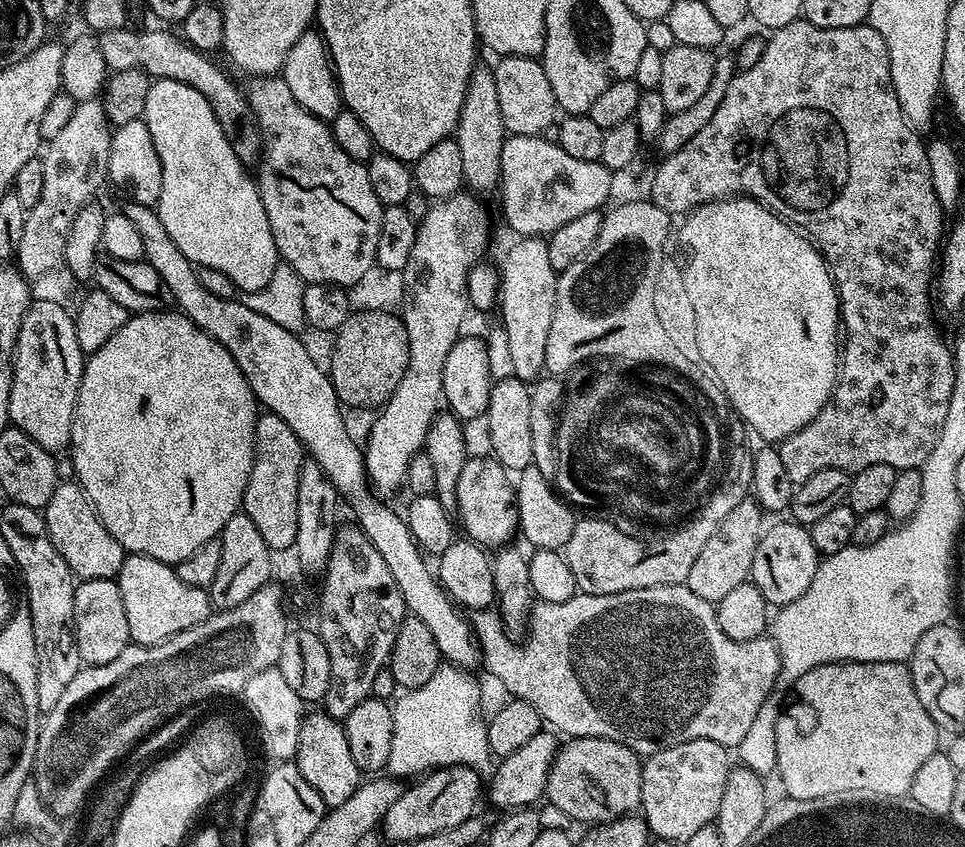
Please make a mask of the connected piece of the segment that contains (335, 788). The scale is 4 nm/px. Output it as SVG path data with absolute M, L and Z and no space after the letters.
M323 710L309 711L305 715L294 763L302 778L306 778L306 782L310 782L318 794L322 794L328 808L346 802L362 783L362 773L350 754L350 742L346 742L343 723Z

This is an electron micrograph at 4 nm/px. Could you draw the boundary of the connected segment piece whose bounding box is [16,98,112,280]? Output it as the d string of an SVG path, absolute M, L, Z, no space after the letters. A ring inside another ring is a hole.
M101 99L79 101L74 115L69 119L61 133L50 140L42 154L43 178L41 197L32 208L27 209L27 218L22 240L16 255L16 264L25 279L36 279L57 267L64 257L69 228L78 212L93 201L93 194L100 190L100 184L107 183L109 156L111 150L112 128L108 123Z

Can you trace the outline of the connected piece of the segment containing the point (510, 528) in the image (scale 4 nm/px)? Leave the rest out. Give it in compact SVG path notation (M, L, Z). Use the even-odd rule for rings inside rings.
M473 455L462 466L462 478L458 478L458 520L464 523L467 539L488 550L496 550L505 543L507 536L516 536L520 519L516 509L516 490L513 477L491 455Z

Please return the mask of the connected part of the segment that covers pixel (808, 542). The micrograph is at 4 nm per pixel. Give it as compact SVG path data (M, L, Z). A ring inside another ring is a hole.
M787 523L776 524L772 529L769 527L761 535L752 563L751 583L756 584L758 590L762 590L762 594L772 606L783 606L802 598L822 559L812 541L811 531L805 525Z

